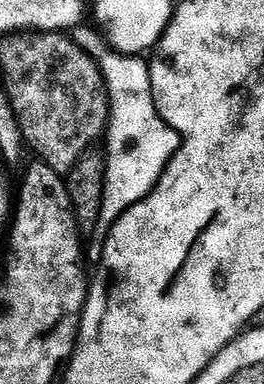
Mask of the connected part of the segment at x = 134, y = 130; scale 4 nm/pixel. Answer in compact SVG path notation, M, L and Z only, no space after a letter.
M104 49L101 55L95 56L95 60L114 100L106 132L108 159L104 172L104 204L100 214L100 227L107 229L123 211L130 210L155 189L160 174L168 168L168 162L176 154L181 137L158 113L156 102L152 99L152 80L148 76L150 67L143 58Z

